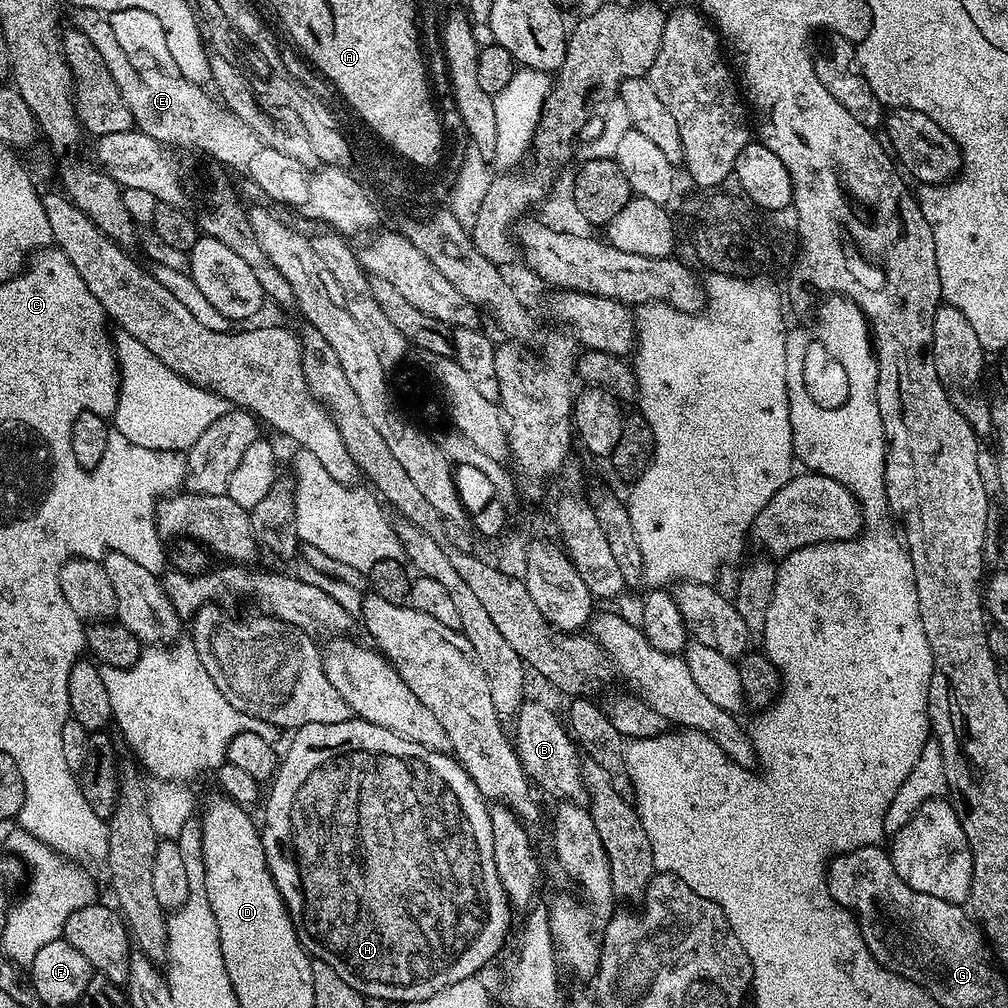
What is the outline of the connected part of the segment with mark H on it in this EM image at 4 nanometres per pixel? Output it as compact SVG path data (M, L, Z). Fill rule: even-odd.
M353 718L346 722L334 722L333 724L307 724L301 728L295 729L291 733L292 741L288 744L288 753L283 753L282 759L279 761L276 774L270 781L270 787L267 789L268 801L264 804L264 824L262 820L262 831L260 833L260 841L264 847L266 854L266 862L270 874L274 878L274 882L278 886L278 890L282 894L284 904L288 908L288 912L292 915L292 922L296 925L296 933L300 939L300 944L309 956L326 962L326 966L330 966L338 973L338 978L342 978L342 982L354 986L354 990L365 998L373 996L376 1000L401 1000L407 1002L410 1000L425 1000L434 994L438 994L438 990L449 988L454 982L462 982L466 978L480 974L480 971L495 958L500 947L504 944L504 939L508 936L508 927L512 924L512 915L514 909L508 902L508 895L502 886L502 882L498 878L498 870L494 870L494 830L490 826L490 804L485 796L480 793L478 786L474 786L474 782L470 778L470 774L466 774L466 770L460 765L460 761L455 755L447 752L435 752L426 746L422 746L418 742L410 742L406 738L402 738L398 734L394 734L390 730L386 730L382 726L374 726L370 722L359 718Z

